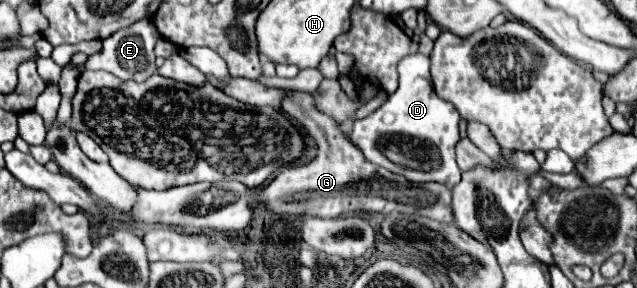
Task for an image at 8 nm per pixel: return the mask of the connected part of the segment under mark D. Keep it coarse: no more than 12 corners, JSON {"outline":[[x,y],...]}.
{"outline":[[430,58],[346,138],[408,182],[460,182],[460,114],[434,94]]}

